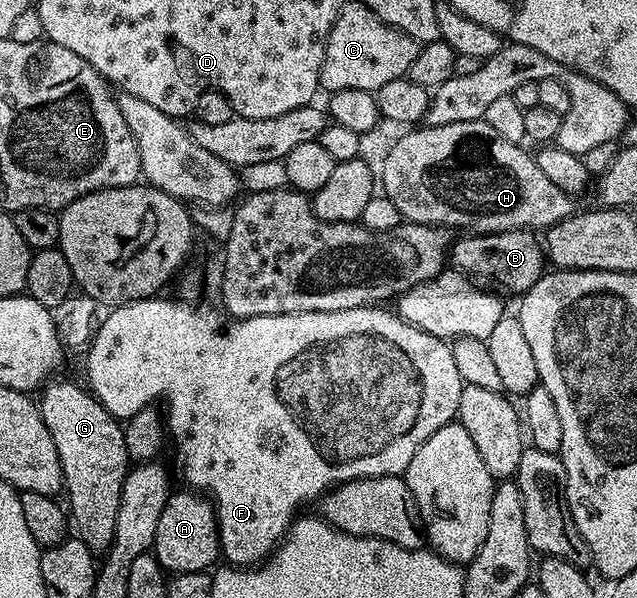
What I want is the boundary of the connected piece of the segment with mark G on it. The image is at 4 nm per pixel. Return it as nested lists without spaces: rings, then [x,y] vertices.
[[[50,380],[45,383],[43,389],[40,391],[39,405],[41,407],[41,415],[43,416],[43,424],[47,424],[47,432],[51,432],[51,440],[55,440],[55,448],[59,456],[59,464],[63,472],[63,480],[65,481],[63,487],[64,497],[69,497],[67,501],[67,514],[71,519],[72,529],[75,531],[76,537],[83,540],[83,544],[87,544],[87,548],[94,552],[104,552],[108,550],[111,540],[115,536],[115,516],[119,516],[119,496],[121,495],[121,485],[125,479],[126,474],[131,469],[131,463],[127,456],[127,448],[125,447],[125,431],[122,423],[111,416],[107,412],[107,408],[103,408],[103,404],[97,398],[94,398],[92,393],[84,385],[76,386],[73,382],[57,382],[58,380]]]

